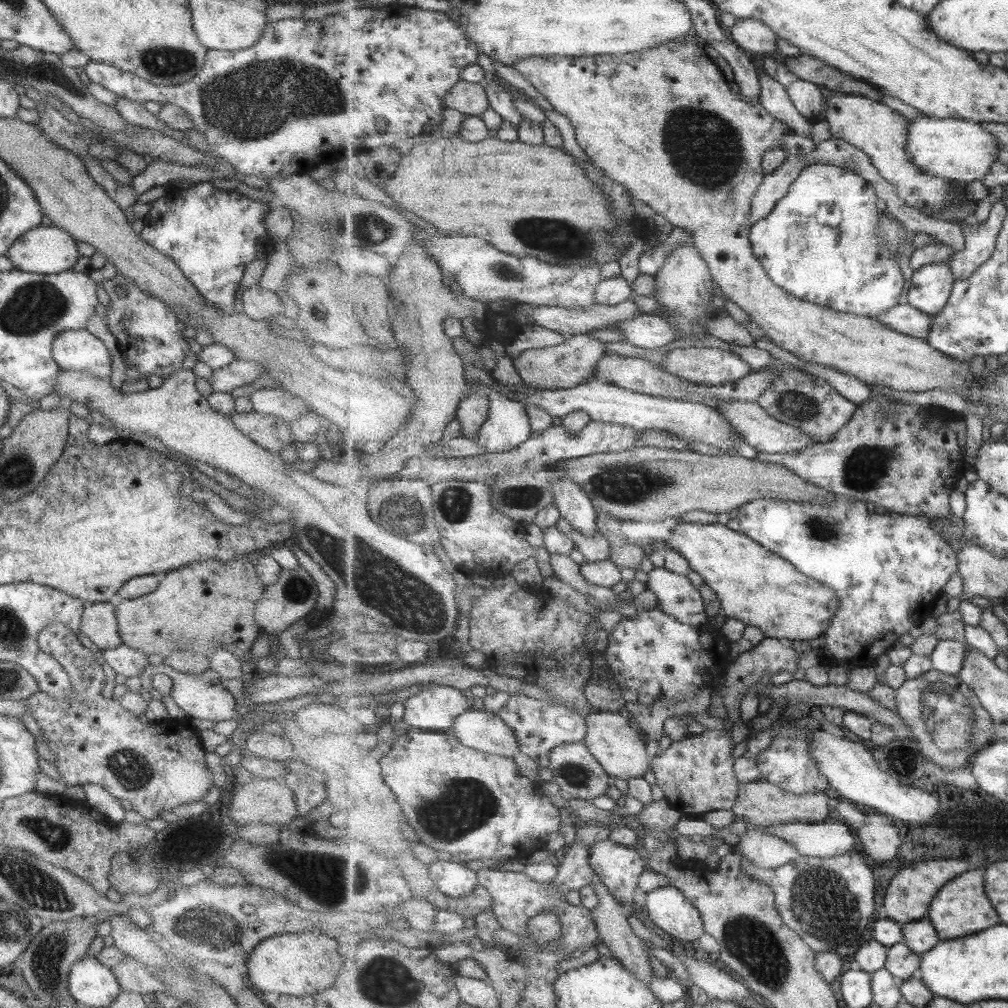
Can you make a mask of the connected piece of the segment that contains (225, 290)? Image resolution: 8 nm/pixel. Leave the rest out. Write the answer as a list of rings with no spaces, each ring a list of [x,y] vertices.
[[[208,181],[150,202],[149,208],[140,237],[172,258],[207,302],[223,309],[235,305],[246,265],[273,247],[264,221],[271,208],[236,191],[218,190]]]

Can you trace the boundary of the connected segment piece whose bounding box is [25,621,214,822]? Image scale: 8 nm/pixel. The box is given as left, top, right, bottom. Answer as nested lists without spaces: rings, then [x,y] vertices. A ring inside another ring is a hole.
[[[50,623],[46,629],[42,629],[37,642],[44,653],[50,654],[66,670],[72,686],[72,701],[58,701],[40,691],[25,700],[25,708],[46,736],[45,742],[54,754],[54,766],[67,786],[102,786],[114,798],[127,800],[133,810],[144,817],[145,822],[162,817],[165,811],[171,811],[180,804],[203,801],[209,789],[214,786],[214,776],[208,770],[199,732],[188,721],[164,719],[144,724],[125,710],[118,700],[104,698],[102,691],[107,683],[106,674],[97,664],[95,655],[63,623]]]

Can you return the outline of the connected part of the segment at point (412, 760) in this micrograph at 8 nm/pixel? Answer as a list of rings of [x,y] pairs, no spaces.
[[[411,729],[392,745],[394,750],[382,760],[388,786],[398,794],[404,812],[420,832],[418,837],[422,842],[445,856],[451,855],[454,861],[482,860],[487,863],[494,859],[514,858],[524,852],[534,853],[547,848],[550,835],[562,826],[561,808],[543,794],[536,781],[522,775],[514,757],[488,754],[466,746],[452,732]]]

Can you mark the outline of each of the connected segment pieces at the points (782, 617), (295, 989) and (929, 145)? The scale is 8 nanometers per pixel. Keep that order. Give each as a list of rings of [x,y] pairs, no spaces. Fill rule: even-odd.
[[[718,522],[711,524],[679,523],[672,528],[671,532],[672,536],[667,543],[662,543],[660,547],[674,547],[690,559],[693,570],[702,573],[705,583],[708,583],[718,593],[727,617],[737,618],[748,625],[758,626],[768,637],[782,639],[789,643],[793,640],[811,641],[814,638],[820,638],[833,625],[833,619],[841,609],[838,592],[814,578],[808,578],[789,559],[762,546],[762,543],[756,542],[749,535],[730,528],[728,524],[722,525]]]
[[[322,932],[284,933],[266,938],[254,947],[247,960],[247,967],[252,984],[264,994],[315,995],[336,982],[342,968],[342,957],[338,953],[337,941]]]
[[[922,114],[911,120],[909,151],[914,157],[914,163],[926,174],[970,184],[988,176],[994,164],[999,161],[1002,145],[984,123]]]

